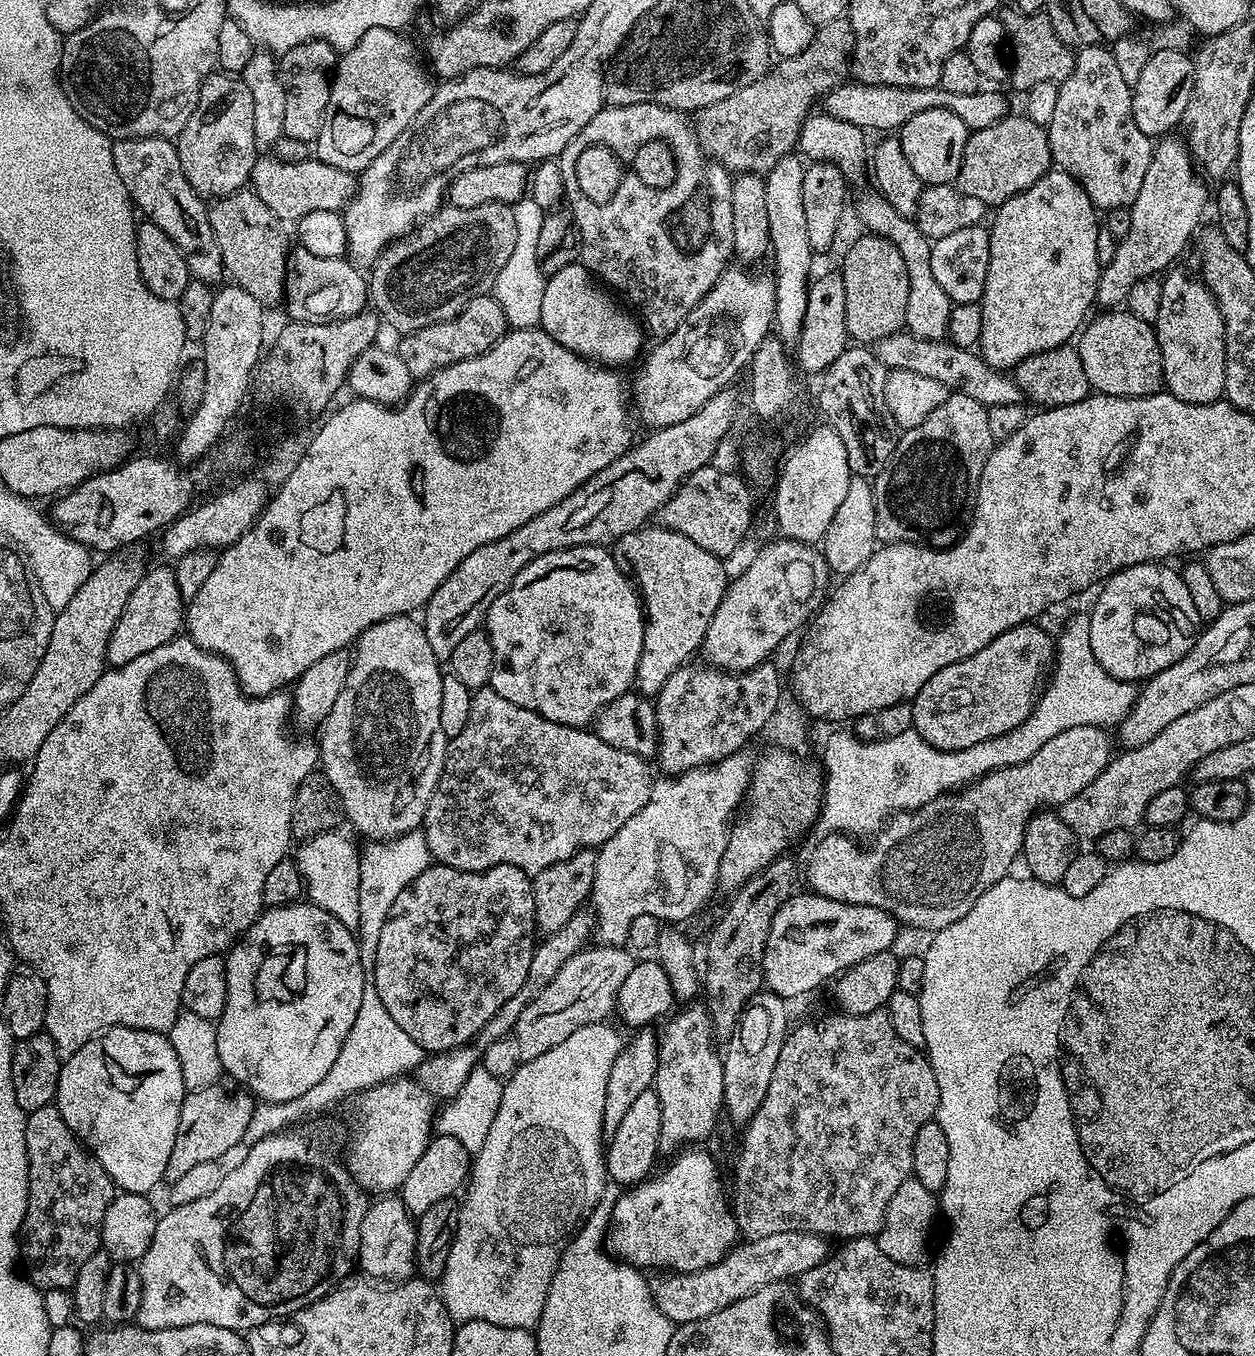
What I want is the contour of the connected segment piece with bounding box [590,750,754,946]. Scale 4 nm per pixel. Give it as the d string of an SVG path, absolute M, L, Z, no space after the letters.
M741 750L710 764L678 776L657 779L650 790L650 798L626 826L614 834L596 852L596 873L592 883L590 908L596 917L594 936L600 944L627 945L630 922L642 914L692 916L704 908L704 903L718 892L720 863L726 850L728 830L737 815L736 807L746 800L748 783L752 780L753 757Z

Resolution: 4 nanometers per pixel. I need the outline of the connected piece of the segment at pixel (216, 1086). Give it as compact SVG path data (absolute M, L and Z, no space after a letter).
M217 1082L189 1091L182 1102L182 1114L178 1118L178 1134L174 1150L170 1150L170 1162L166 1162L164 1180L171 1182L182 1178L198 1162L223 1161L231 1148L241 1147L246 1126L256 1109L257 1101L247 1088L235 1082Z

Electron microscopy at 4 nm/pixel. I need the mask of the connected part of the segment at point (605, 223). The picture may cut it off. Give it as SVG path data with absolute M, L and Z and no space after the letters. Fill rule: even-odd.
M638 102L630 106L608 104L601 108L598 114L594 114L594 118L590 118L590 122L586 122L586 126L582 126L582 130L568 143L558 157L558 163L562 170L562 182L564 183L564 200L572 213L573 220L576 221L576 230L580 233L580 260L597 281L603 282L609 289L615 290L617 293L625 292L636 303L637 309L635 308L635 311L638 313L643 327L649 333L652 331L656 335L657 341L666 339L670 334L674 334L674 330L678 330L678 326L682 326L682 318L686 318L686 314L690 314L690 310L694 310L694 306L698 306L698 302L702 302L702 298L706 298L706 294L719 282L720 275L723 274L725 268L729 267L730 261L733 259L734 221L730 214L730 190L732 189L733 177L728 169L722 167L718 161L708 155L693 121L691 124L688 120L691 119L685 113L661 104L647 104L646 102ZM655 140L664 141L672 149L676 159L676 177L674 182L670 182L665 188L651 188L641 182L634 174L623 176L620 173L624 164L625 168L631 165L638 146L646 146L646 142L654 142ZM595 180L604 180L606 187L613 187L612 192L605 194L604 201L595 200L594 197L588 196L587 190L584 189L584 183L592 184Z

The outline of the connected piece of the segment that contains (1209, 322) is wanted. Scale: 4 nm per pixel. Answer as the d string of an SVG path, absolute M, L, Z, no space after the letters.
M1173 267L1160 280L1162 303L1154 325L1164 367L1163 387L1187 404L1213 404L1224 394L1224 319L1203 279Z

